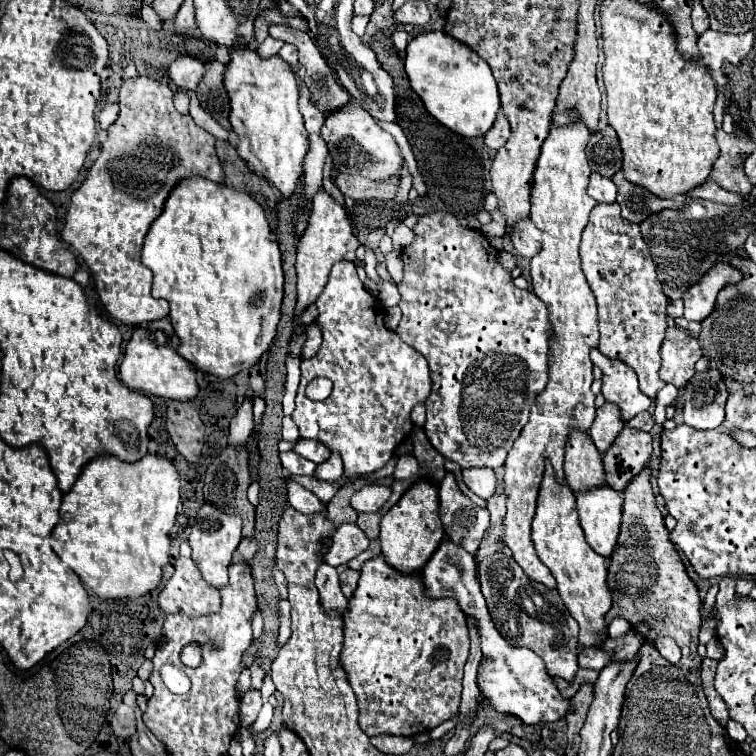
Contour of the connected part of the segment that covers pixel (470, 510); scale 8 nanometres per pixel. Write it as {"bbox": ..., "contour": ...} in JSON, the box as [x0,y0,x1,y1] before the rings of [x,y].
{"bbox":[439,473,489,555],"contour":[[[451,473],[445,475],[439,487],[439,515],[447,537],[477,555],[481,539],[489,527],[489,513],[467,499]]]}

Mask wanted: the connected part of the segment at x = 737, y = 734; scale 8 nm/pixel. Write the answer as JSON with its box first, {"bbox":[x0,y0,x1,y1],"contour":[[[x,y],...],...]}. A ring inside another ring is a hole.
{"bbox":[727,719,747,743],"contour":[[[729,719],[729,723],[727,723],[727,735],[733,739],[733,741],[737,741],[737,743],[743,743],[745,741],[745,737],[747,737],[747,733],[745,733],[745,729],[743,729],[743,725],[739,725],[739,723],[735,723],[735,721],[731,721]]]}

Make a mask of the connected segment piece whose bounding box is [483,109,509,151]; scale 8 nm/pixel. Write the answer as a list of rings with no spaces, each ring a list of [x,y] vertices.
[[[501,109],[497,114],[493,127],[491,127],[491,131],[487,135],[483,135],[483,139],[485,139],[485,145],[493,151],[501,149],[505,145],[505,141],[509,139],[509,123],[505,121],[505,115],[503,115]]]

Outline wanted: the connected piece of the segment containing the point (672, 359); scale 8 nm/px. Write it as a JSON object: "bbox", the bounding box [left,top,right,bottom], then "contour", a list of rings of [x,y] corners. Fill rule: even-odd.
{"bbox":[661,327,701,389],"contour":[[[667,327],[661,345],[661,379],[673,383],[677,389],[685,387],[685,383],[695,375],[695,363],[701,355],[701,345],[695,337],[679,327]]]}

